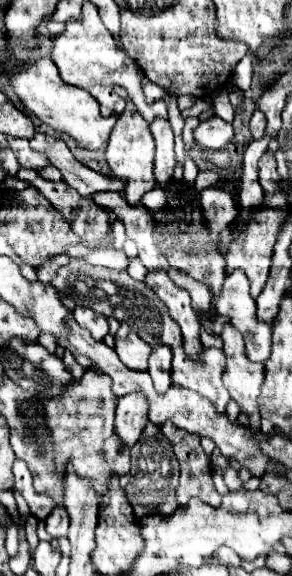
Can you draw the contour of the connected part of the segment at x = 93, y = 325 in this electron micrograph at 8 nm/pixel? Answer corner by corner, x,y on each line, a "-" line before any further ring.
77,306
77,308
79,308
79,324
83,324
93,334
97,334
97,340
103,340
103,336
109,332
107,318
93,312
89,306

